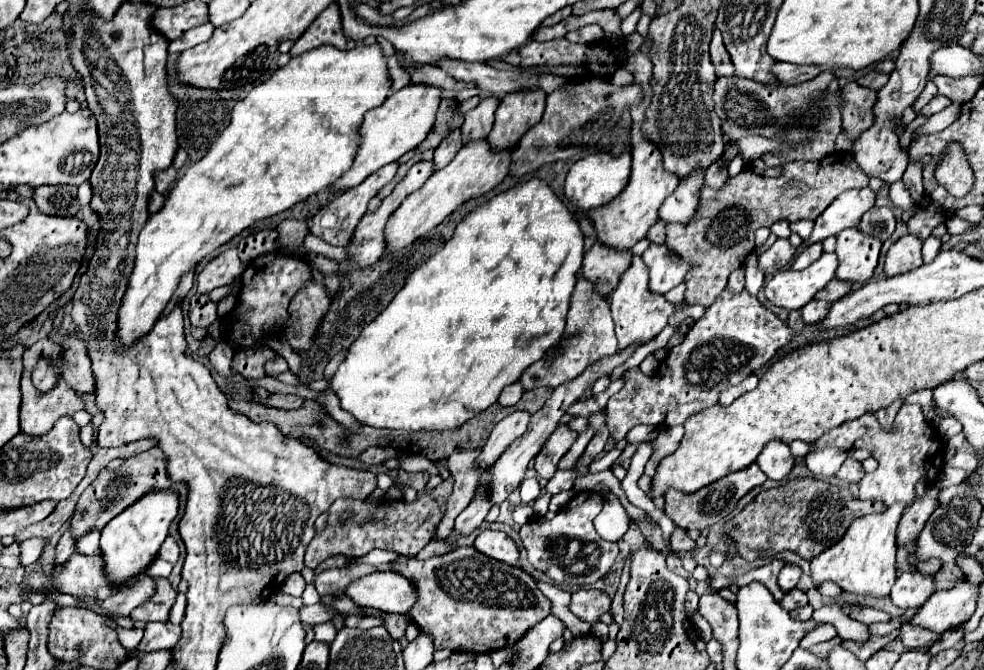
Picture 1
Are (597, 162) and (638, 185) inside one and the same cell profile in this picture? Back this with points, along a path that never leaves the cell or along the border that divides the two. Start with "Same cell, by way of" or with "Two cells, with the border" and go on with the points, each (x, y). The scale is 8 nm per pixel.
Two cells, with the border (586, 213), (591, 210), (597, 210), (598, 207), (608, 206), (612, 201), (619, 198), (620, 193), (628, 186), (632, 168), (632, 154), (629, 148)

